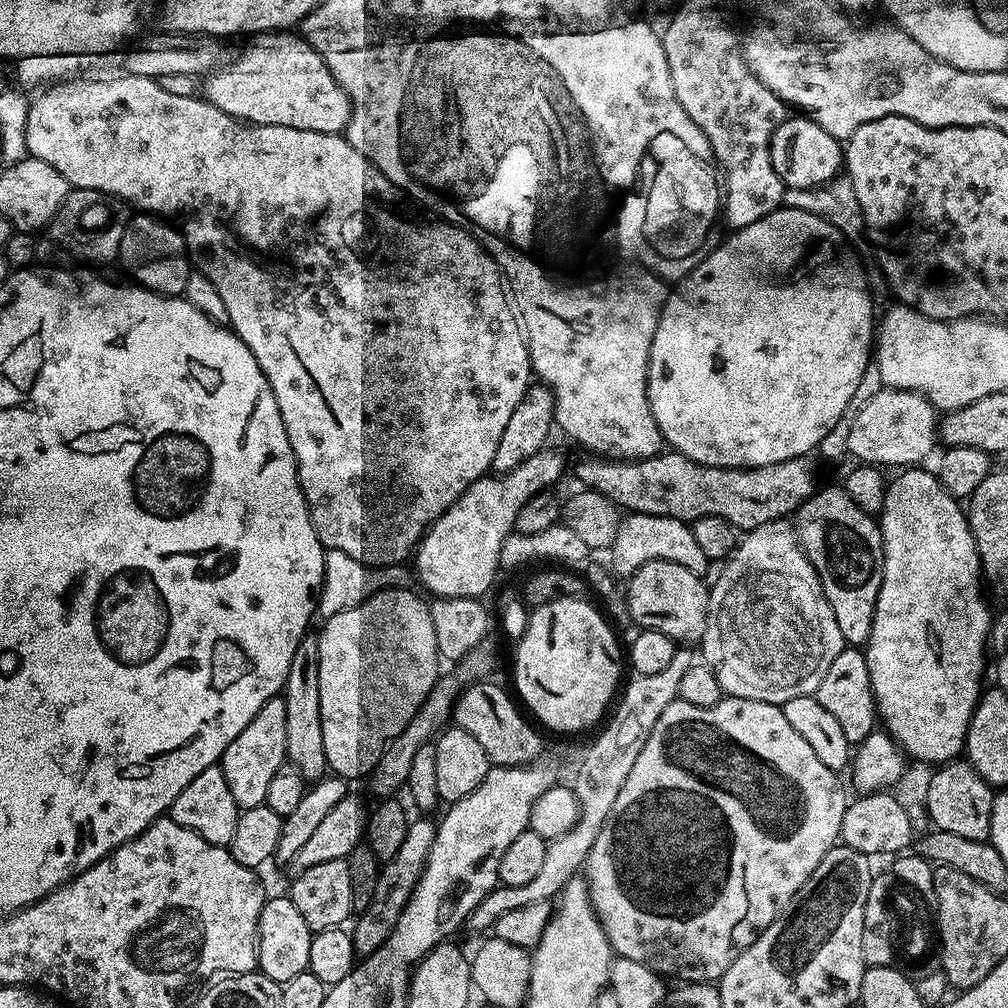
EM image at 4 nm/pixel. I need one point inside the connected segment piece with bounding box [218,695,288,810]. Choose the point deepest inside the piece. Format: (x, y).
(250, 761)

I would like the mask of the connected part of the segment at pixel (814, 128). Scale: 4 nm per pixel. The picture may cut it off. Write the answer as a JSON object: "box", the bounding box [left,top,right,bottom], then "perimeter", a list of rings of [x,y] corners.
{"box":[770,114,844,189],"perimeter":[[[803,114],[789,115],[788,119],[776,125],[770,142],[770,158],[778,178],[782,178],[785,189],[817,188],[819,184],[829,184],[841,175],[844,168],[844,148],[818,122]]]}

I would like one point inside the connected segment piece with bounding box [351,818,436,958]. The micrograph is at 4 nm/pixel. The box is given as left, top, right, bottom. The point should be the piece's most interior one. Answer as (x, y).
(398, 876)

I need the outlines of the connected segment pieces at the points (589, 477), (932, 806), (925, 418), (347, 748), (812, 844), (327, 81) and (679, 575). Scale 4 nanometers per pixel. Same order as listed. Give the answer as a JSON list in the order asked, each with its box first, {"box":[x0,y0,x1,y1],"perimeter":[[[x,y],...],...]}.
[{"box":[576,450,818,530],"perimeter":[[[675,450],[661,451],[649,460],[588,459],[592,460],[584,460],[576,468],[577,478],[584,483],[581,485],[602,493],[629,513],[669,516],[685,522],[720,516],[737,530],[751,530],[766,522],[791,517],[818,488],[816,468],[808,456],[762,468],[702,466]]]},{"box":[924,758,994,840],"perimeter":[[[957,758],[946,764],[939,765],[936,772],[928,780],[928,789],[924,792],[924,804],[928,807],[928,816],[933,820],[935,827],[941,832],[959,834],[961,838],[974,838],[975,840],[988,840],[992,834],[992,801],[994,789],[977,774],[967,759]]]},{"box":[849,387,938,466],"perimeter":[[[883,387],[870,398],[850,427],[849,457],[861,464],[920,466],[938,444],[938,410],[920,392]]]},{"box":[318,588,438,782],"perimeter":[[[392,588],[388,591],[378,592],[375,596],[369,597],[364,604],[356,608],[343,609],[341,613],[323,621],[324,629],[318,632],[320,645],[318,646],[318,694],[322,698],[322,743],[326,746],[326,762],[329,769],[337,777],[352,782],[355,776],[367,777],[372,767],[382,758],[384,747],[400,733],[414,718],[414,714],[423,704],[424,699],[432,693],[432,687],[436,685],[438,671],[438,657],[436,655],[436,643],[434,642],[434,622],[430,622],[430,607],[424,604],[423,595],[415,596],[414,591],[407,588]]]},{"box":[588,696,850,982],"perimeter":[[[728,696],[709,708],[690,706],[690,702],[679,698],[666,706],[666,710],[662,710],[662,718],[658,718],[654,730],[650,730],[650,738],[646,738],[646,746],[642,746],[642,754],[638,754],[618,799],[614,801],[614,810],[610,810],[610,818],[606,818],[606,826],[602,826],[602,834],[598,834],[588,855],[588,896],[613,953],[642,962],[642,966],[653,968],[665,978],[677,976],[680,982],[719,981],[720,976],[730,970],[734,958],[745,952],[764,928],[780,915],[790,898],[798,894],[802,882],[814,874],[818,862],[826,858],[829,850],[837,847],[844,811],[850,803],[849,797],[844,797],[840,779],[818,759],[814,750],[810,750],[806,738],[786,722],[786,714],[779,704]]]},{"box":[202,31,352,134],"perimeter":[[[291,31],[263,32],[245,44],[248,45],[223,68],[208,73],[202,84],[203,99],[253,126],[290,126],[322,134],[340,134],[347,129],[352,113],[350,98],[303,36]]]},{"box":[627,560,710,646],"perimeter":[[[655,560],[646,562],[635,574],[627,577],[628,620],[636,623],[637,629],[649,628],[658,634],[666,634],[671,640],[684,646],[692,646],[703,641],[706,622],[708,621],[708,593],[710,589],[704,584],[701,573],[686,570],[686,566],[678,566],[678,562]]]}]

